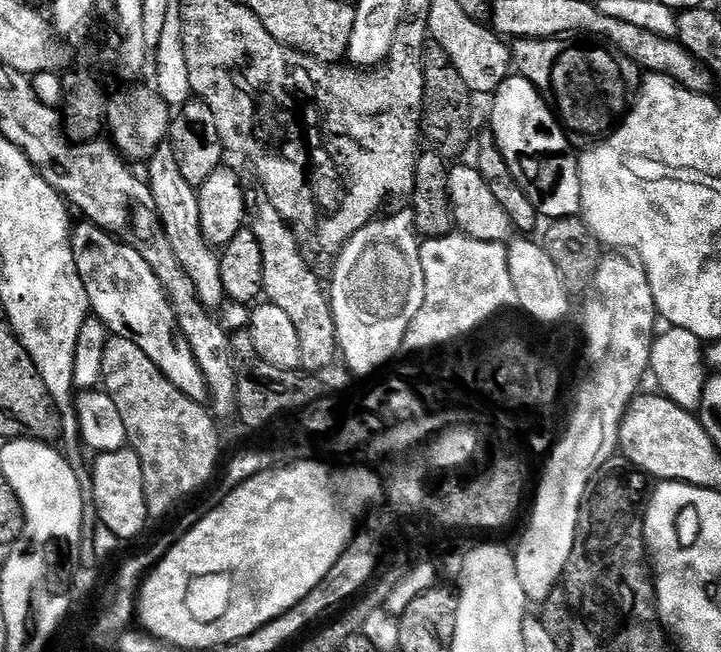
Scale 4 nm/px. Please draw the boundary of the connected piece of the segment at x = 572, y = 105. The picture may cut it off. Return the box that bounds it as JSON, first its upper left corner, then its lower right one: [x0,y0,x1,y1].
[546,46,630,137]

